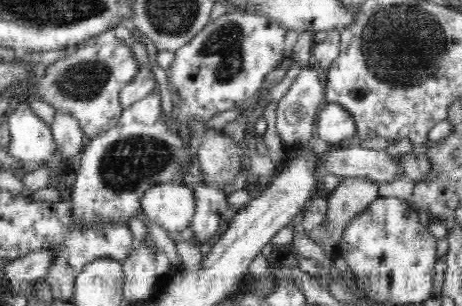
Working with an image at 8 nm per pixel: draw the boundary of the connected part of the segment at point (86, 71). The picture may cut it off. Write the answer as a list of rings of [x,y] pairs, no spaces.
[[[109,31],[101,40],[70,49],[65,58],[49,65],[38,82],[36,95],[54,106],[58,113],[78,121],[89,138],[96,138],[117,125],[123,112],[120,100],[122,88],[138,75],[140,69],[132,49]]]

